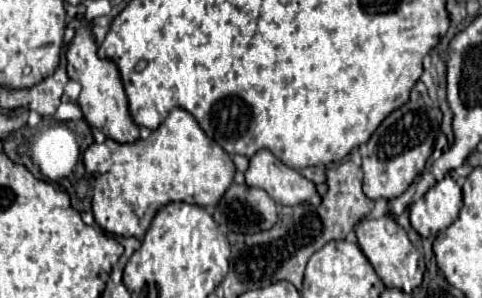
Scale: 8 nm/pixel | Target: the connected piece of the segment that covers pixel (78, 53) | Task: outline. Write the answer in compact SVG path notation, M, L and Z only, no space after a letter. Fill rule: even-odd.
M73 19L71 25L77 29L75 37L71 39L67 47L67 75L69 79L77 81L81 85L81 95L77 99L77 105L83 111L85 121L91 127L97 127L105 133L105 137L117 141L117 143L133 143L139 139L139 127L133 123L129 115L129 105L125 97L125 89L119 77L119 71L113 61L99 59L97 57L97 43L91 37L91 21Z

